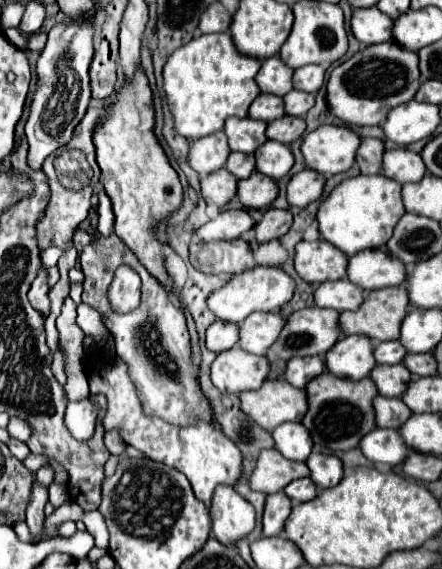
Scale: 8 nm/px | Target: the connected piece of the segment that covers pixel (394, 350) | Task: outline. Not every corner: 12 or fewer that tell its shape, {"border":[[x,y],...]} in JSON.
{"border":[[384,341],[374,349],[378,363],[402,363],[400,341]]}

